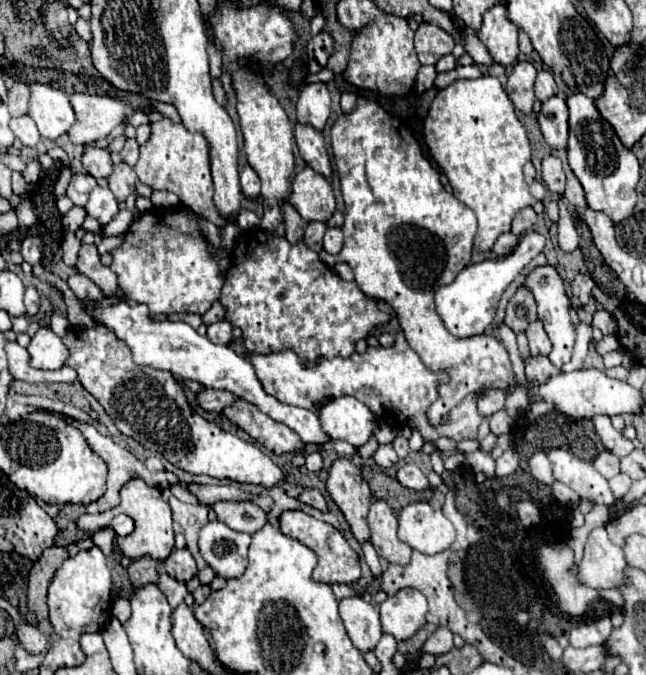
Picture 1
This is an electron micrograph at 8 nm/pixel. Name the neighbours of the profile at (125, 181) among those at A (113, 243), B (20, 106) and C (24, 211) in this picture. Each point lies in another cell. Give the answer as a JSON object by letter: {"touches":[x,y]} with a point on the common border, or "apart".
{"A":"apart","B":"apart","C":"apart"}

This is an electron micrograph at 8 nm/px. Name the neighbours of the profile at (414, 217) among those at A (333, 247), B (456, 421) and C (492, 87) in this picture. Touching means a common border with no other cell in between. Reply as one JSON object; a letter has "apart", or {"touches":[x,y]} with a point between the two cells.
{"A":{"touches":[341,247]},"B":{"touches":[439,387]},"C":{"touches":[473,212]}}

